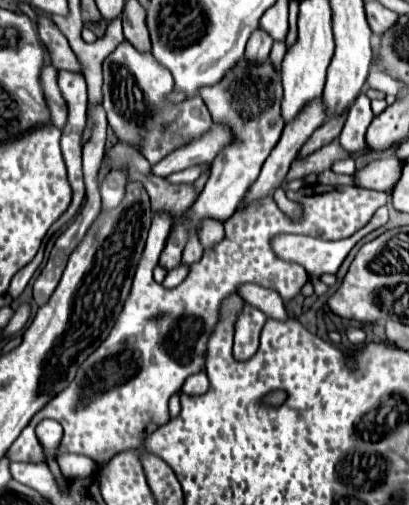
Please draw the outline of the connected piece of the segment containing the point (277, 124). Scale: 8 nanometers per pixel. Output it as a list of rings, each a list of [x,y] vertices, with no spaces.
[[[241,58],[221,78],[221,82],[201,88],[199,94],[201,94],[203,102],[207,104],[207,108],[213,116],[213,122],[227,126],[231,130],[233,142],[227,144],[225,150],[221,150],[215,156],[215,160],[211,164],[211,176],[205,184],[203,192],[199,194],[197,202],[189,208],[191,222],[185,226],[177,226],[171,232],[167,244],[161,252],[161,258],[159,258],[159,264],[165,270],[171,270],[181,262],[181,252],[187,242],[187,230],[191,226],[199,228],[203,218],[215,218],[215,220],[225,222],[239,208],[247,190],[257,180],[265,158],[279,142],[283,126],[285,126],[285,122],[281,118],[281,100],[283,100],[281,74],[279,74],[279,70],[275,70],[269,64],[269,60],[259,62],[259,64],[247,64],[247,60]]]

